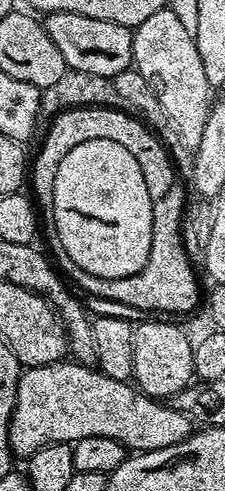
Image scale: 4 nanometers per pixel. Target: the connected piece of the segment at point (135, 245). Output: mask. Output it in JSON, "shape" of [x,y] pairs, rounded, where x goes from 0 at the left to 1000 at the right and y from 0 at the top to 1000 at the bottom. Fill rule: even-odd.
{"shape":[[[422,281],[347,293],[347,301],[311,301],[311,310],[276,318],[276,334],[258,334],[222,418],[249,485],[324,544],[378,550],[422,566],[538,566],[627,556],[667,521],[680,401],[680,389],[649,383],[649,367],[631,367],[613,326],[596,326],[542,293]]]}

